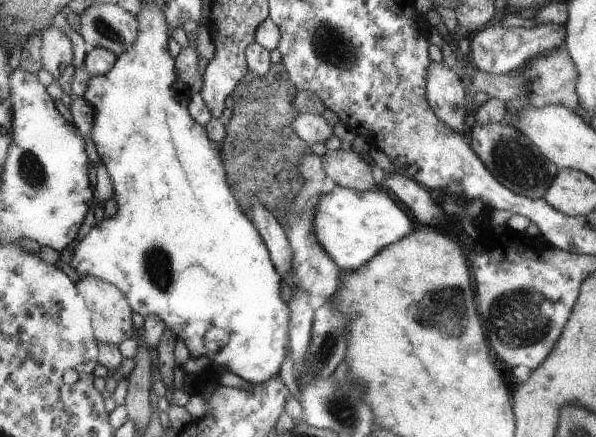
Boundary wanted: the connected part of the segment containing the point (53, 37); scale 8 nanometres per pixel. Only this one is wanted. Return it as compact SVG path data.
M49 26L42 34L43 66L56 80L71 64L73 59L72 41L58 26Z

